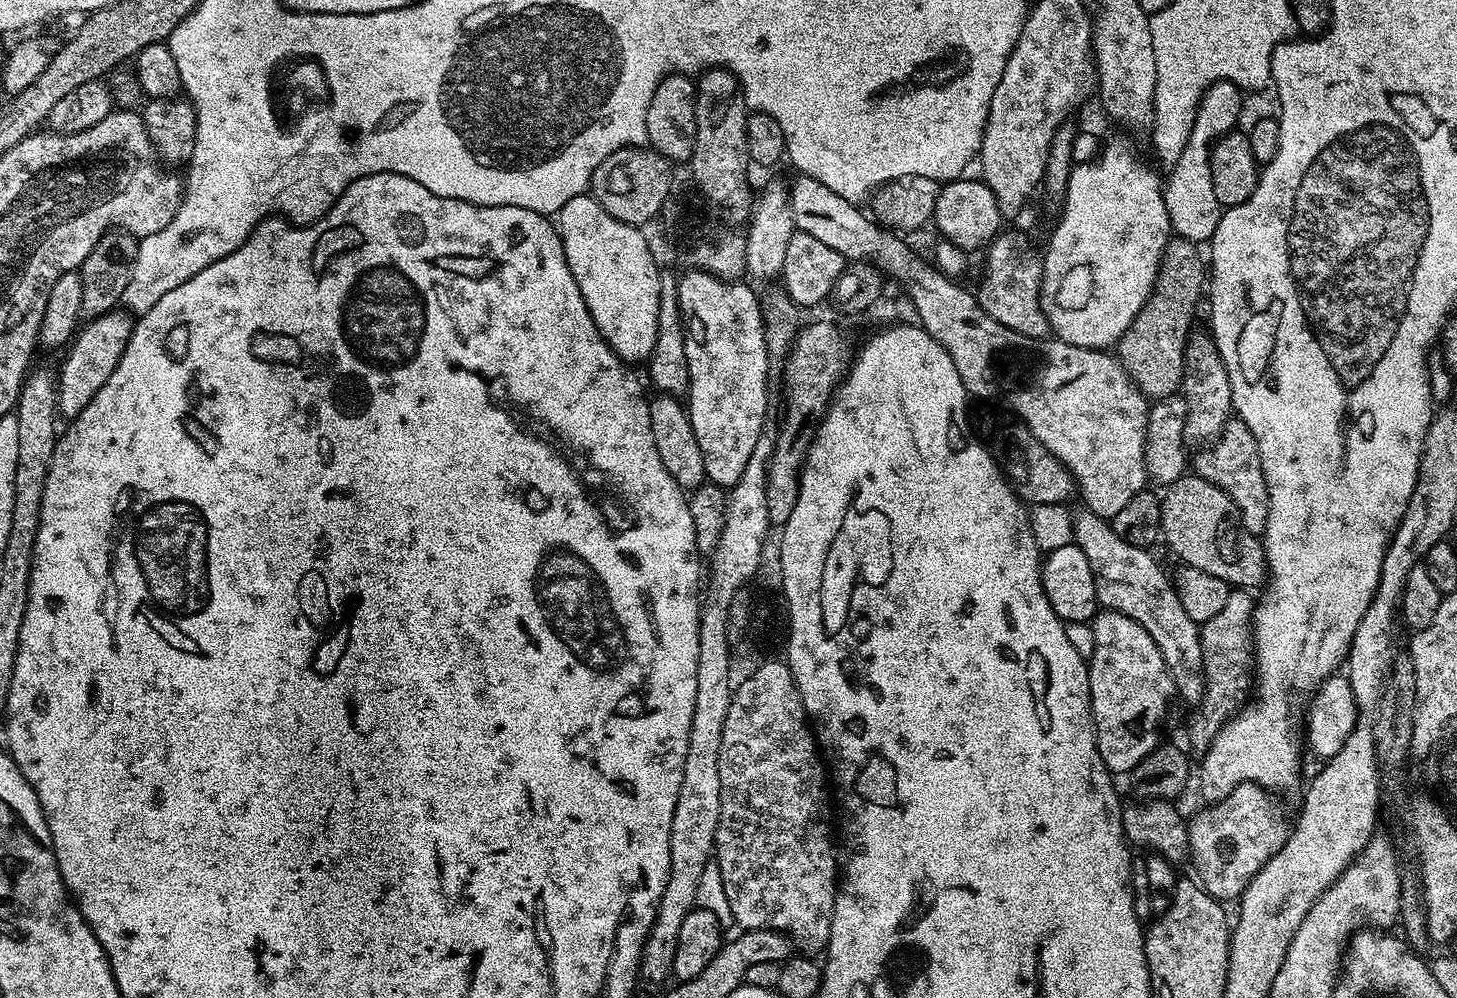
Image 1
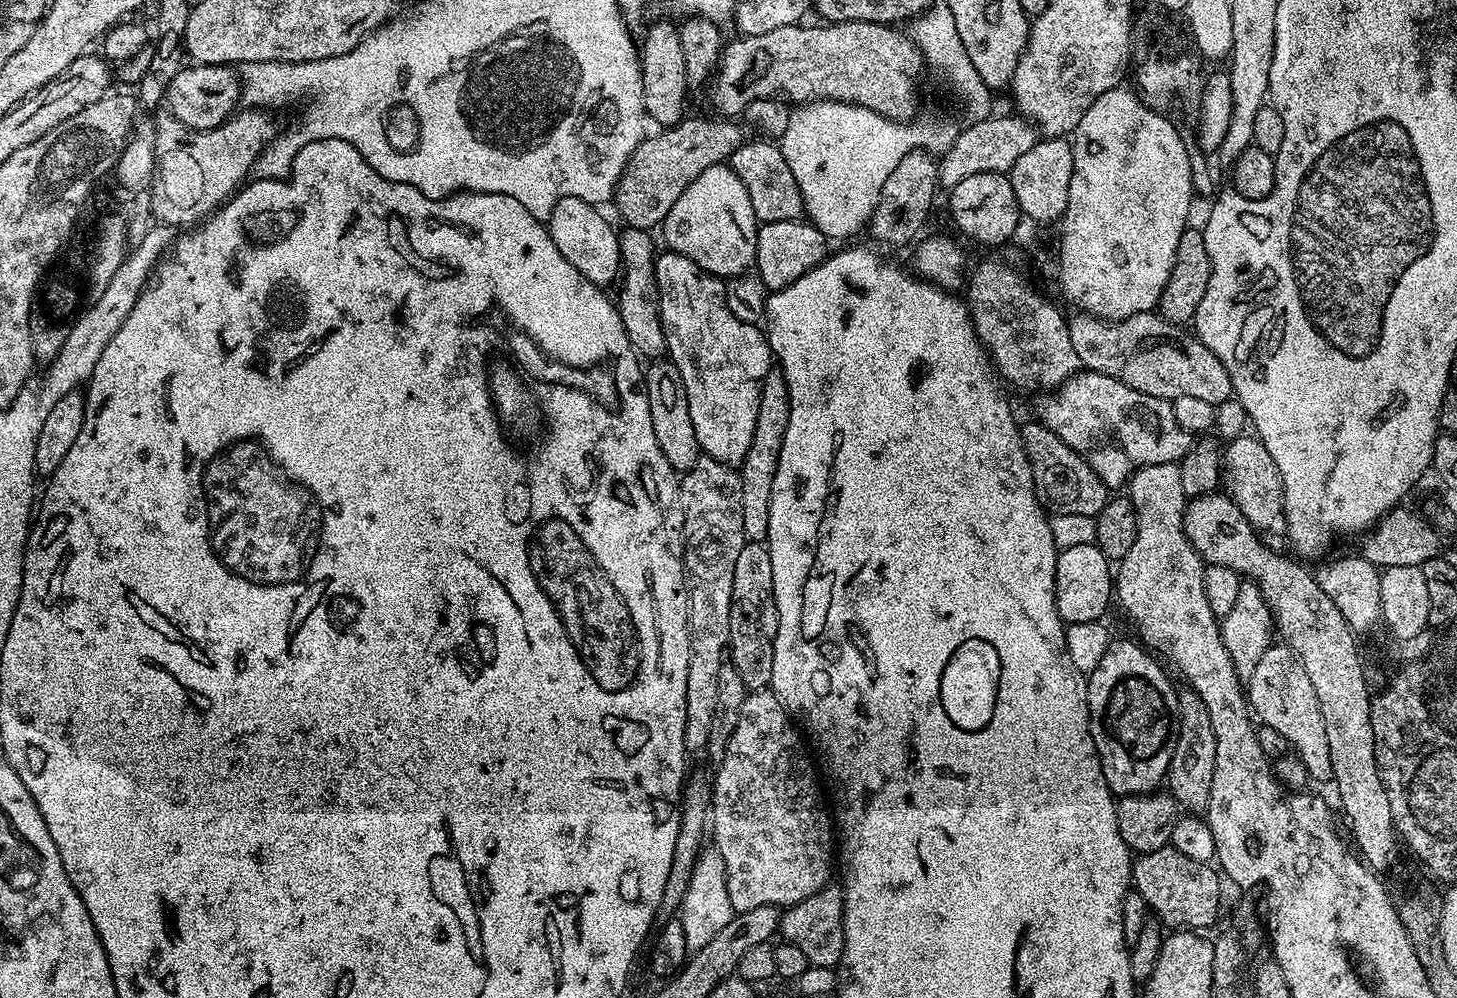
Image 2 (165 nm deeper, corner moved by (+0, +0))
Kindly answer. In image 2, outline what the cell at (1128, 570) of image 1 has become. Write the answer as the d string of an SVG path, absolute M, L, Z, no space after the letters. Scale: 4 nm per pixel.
M1181 691L1179 698L1180 729L1178 742L1174 746L1174 758L1168 767L1166 788L1181 809L1192 814L1200 814L1208 807L1210 782L1214 782L1214 754L1216 753L1214 726L1211 725L1210 714L1202 698L1198 698L1196 692Z

